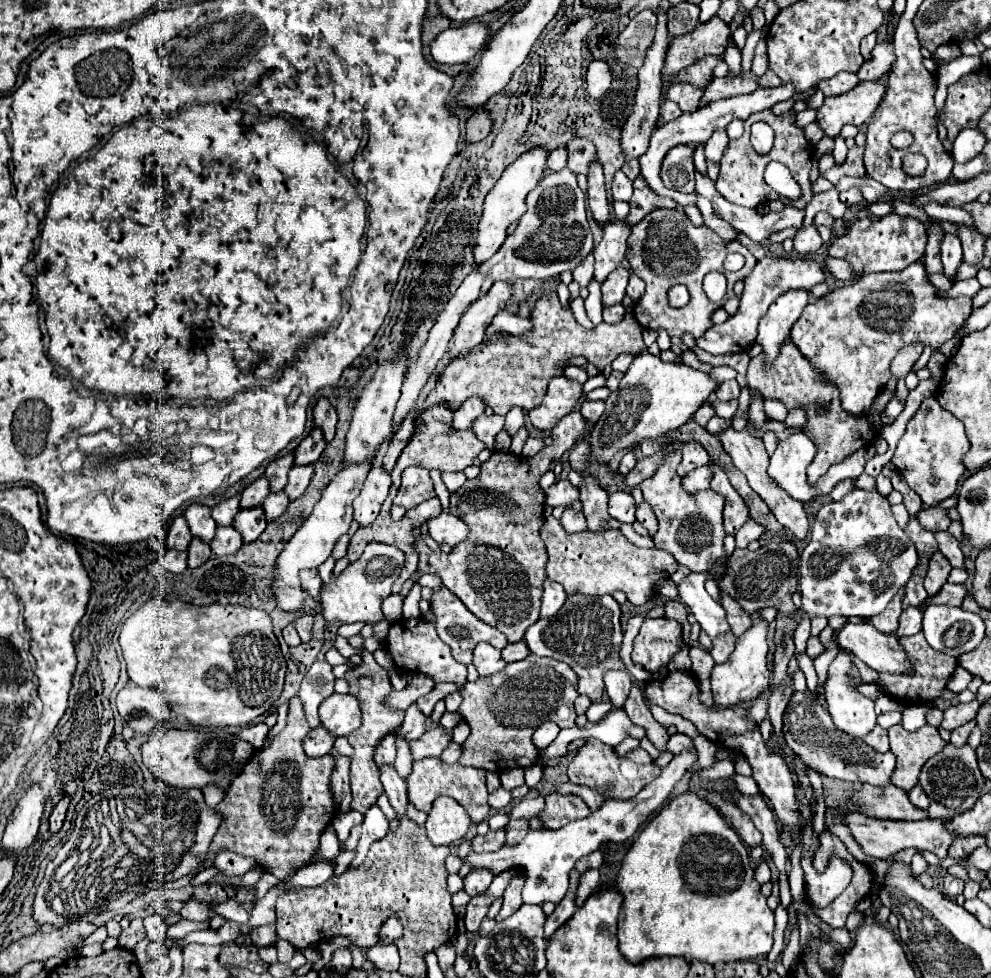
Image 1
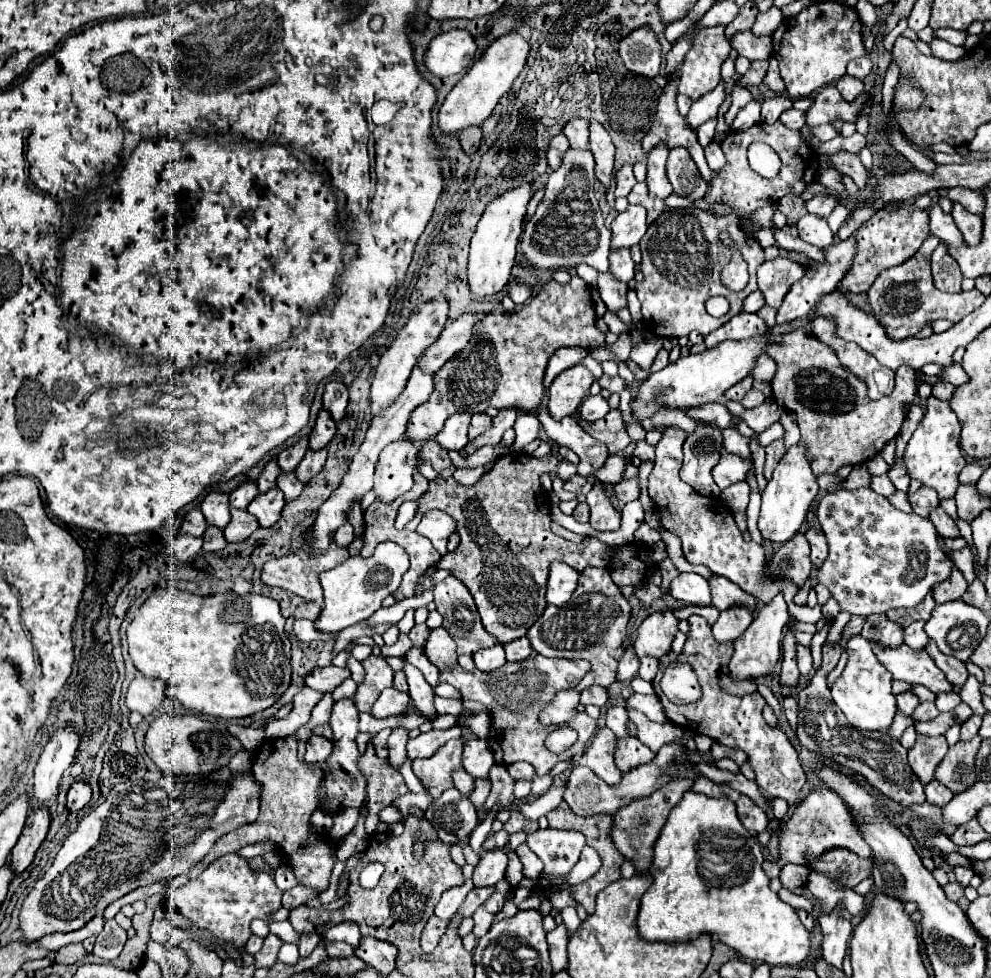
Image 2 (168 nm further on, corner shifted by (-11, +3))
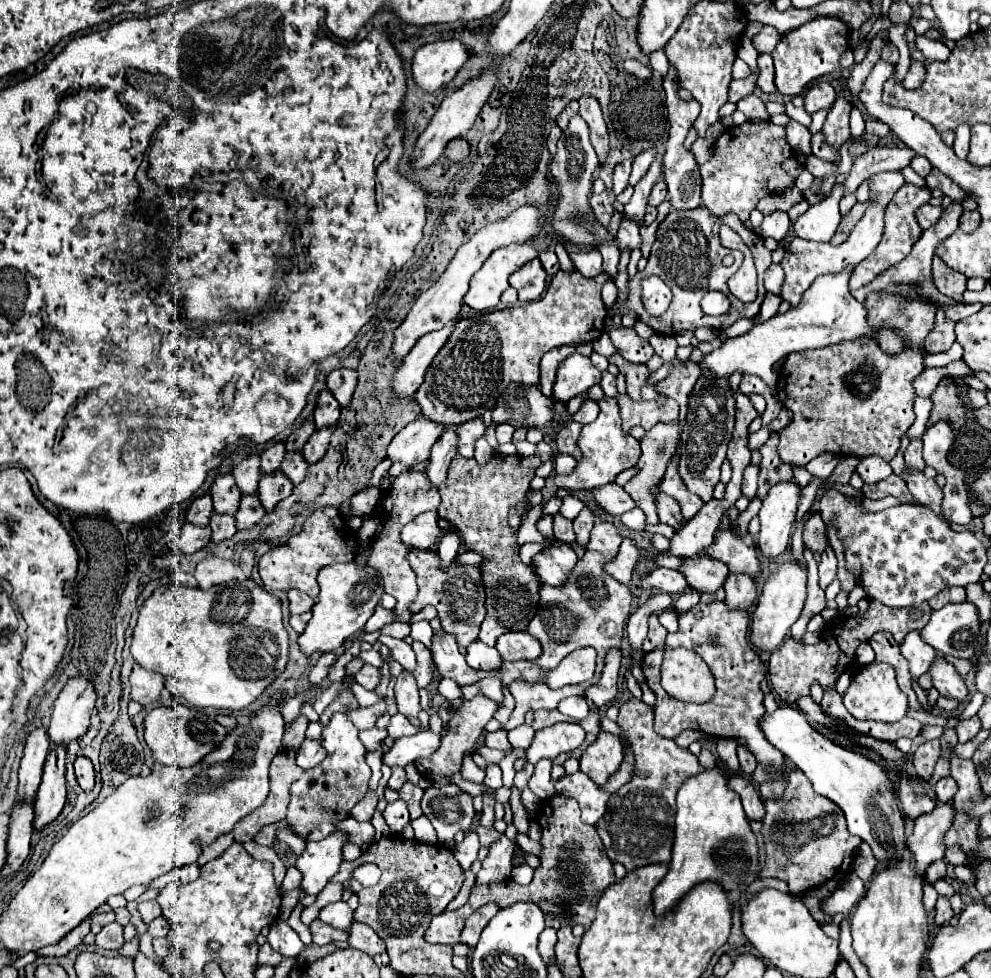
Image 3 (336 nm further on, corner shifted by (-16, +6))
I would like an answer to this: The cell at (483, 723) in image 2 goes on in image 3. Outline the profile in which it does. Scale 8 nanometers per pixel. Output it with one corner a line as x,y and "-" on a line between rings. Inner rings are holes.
496,730
496,732
488,732
484,736
484,744
488,748
496,748
496,750
510,750
510,742
508,742
508,732
506,730

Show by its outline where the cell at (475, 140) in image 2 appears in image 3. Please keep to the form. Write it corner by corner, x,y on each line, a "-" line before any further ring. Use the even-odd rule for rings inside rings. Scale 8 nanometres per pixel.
456,138
446,146
446,158
452,162
464,162
470,156
470,144
464,138

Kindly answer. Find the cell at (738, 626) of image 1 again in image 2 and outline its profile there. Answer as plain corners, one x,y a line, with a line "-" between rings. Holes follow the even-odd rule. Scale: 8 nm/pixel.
713,575
713,577
709,577
709,585
711,585
711,605
717,607
719,611
725,611
733,605
747,605
753,611
755,597
747,595
733,581
727,581
719,575

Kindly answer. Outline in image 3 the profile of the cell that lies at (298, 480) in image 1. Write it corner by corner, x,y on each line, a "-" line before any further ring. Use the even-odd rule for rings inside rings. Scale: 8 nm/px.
324,428
324,430
318,430
316,434
312,434
312,438
306,442
306,446
302,450
302,456
310,466
324,458
324,454
328,450
328,444
330,444
330,434
332,434
332,430

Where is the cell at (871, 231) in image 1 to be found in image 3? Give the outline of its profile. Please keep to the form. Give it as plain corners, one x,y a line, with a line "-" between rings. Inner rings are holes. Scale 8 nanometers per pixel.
904,184
894,194
894,198
890,200
890,204
886,206
886,212
884,212
884,234
882,234
882,240
876,246
876,250
868,258
864,258
864,262
860,262
860,266
856,266
852,270
852,274
850,274
850,290
856,290
856,288
868,284
880,272
884,272
886,268
902,262
910,254
912,246
916,244
916,240
922,234
922,228
920,228
920,224
916,220
916,210
920,206
924,206
928,200
930,200
930,190
928,188
918,188
914,184

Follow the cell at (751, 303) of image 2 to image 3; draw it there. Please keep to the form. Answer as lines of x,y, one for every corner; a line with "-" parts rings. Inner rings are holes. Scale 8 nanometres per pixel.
766,294
764,302
762,302
762,308
760,308
760,320
768,320
768,318
776,316
780,302
782,302
780,296
776,296
776,294

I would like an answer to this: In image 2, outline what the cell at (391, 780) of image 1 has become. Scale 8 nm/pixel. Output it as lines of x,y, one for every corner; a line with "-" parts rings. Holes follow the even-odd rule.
397,727
391,731
387,747
389,747
389,761
395,769
399,769
403,765
403,761
407,761
407,753
405,753
405,743
409,739
409,731
403,727

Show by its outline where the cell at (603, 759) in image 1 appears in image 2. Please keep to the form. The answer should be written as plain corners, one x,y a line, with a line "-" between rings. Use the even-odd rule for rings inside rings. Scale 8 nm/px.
601,727
591,745
587,747
587,751
577,759
577,763
589,767
605,783
615,785
621,781
621,771
615,767
613,751
615,751
615,735
611,729

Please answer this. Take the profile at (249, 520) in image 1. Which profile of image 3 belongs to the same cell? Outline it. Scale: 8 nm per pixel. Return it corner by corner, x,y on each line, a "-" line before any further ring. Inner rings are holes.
280,470
270,476
262,474
260,488
258,488
260,504
264,506
266,512
274,512
276,504
292,494
292,488
294,488
292,482
288,482
288,478
284,478
284,474
280,474

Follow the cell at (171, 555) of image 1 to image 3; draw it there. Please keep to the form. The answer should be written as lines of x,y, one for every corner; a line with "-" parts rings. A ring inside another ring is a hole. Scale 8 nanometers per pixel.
184,524
180,530
180,538
178,538
178,548
184,554
194,554
200,548
204,548
210,542
210,528
198,528
192,524

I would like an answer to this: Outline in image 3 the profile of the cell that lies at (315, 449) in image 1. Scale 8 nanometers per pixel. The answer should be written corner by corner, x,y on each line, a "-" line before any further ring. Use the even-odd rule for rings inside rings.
322,390
318,396
318,406
314,410
314,422
316,428
334,428
338,424
338,416
340,416
340,404
336,402
336,398
328,392

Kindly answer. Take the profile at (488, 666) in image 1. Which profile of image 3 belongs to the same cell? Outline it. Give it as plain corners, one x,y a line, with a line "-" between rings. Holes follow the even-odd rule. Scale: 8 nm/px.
478,640
478,642
472,642
472,646
468,646
466,662
472,668
492,672
492,670
498,670
502,666
502,656
496,648
490,648

